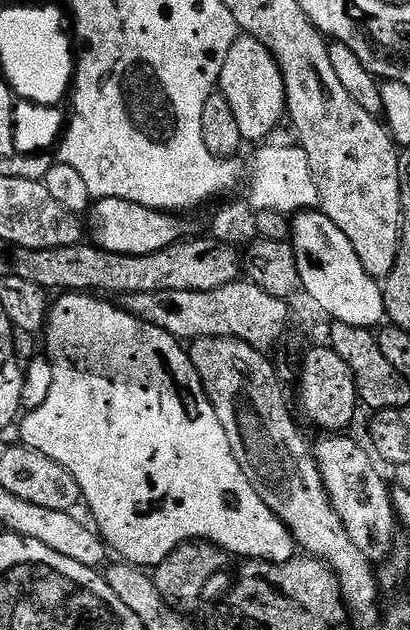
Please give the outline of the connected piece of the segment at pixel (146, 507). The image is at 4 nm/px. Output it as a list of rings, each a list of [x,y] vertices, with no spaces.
[[[63,292],[59,298],[50,303],[45,323],[47,334],[46,357],[51,360],[53,388],[49,388],[49,396],[45,396],[45,404],[36,410],[28,410],[18,423],[18,441],[31,450],[40,450],[49,460],[57,460],[77,480],[82,501],[91,509],[90,521],[100,538],[115,550],[120,559],[140,568],[154,568],[169,556],[183,542],[211,542],[223,549],[228,556],[239,557],[239,560],[257,562],[288,562],[296,557],[295,537],[285,528],[285,524],[270,510],[253,492],[253,484],[245,480],[245,472],[241,472],[241,464],[237,464],[237,456],[233,456],[233,448],[229,448],[229,436],[225,436],[225,428],[221,428],[221,420],[217,420],[217,412],[213,412],[213,404],[203,390],[201,380],[197,376],[197,368],[193,368],[191,355],[180,339],[174,338],[156,326],[145,324],[123,311],[122,305],[113,303],[103,296],[91,292]]]

